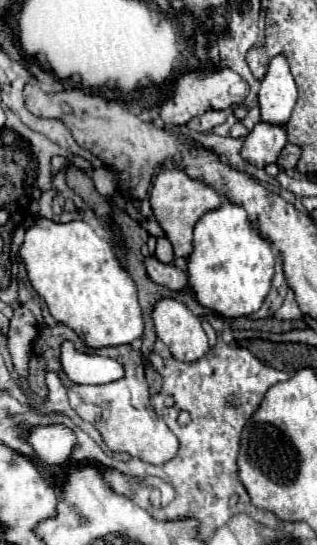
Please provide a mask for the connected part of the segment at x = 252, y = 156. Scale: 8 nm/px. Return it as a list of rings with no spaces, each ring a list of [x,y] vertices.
[[[257,123],[253,131],[245,137],[241,155],[251,165],[263,169],[269,163],[275,163],[281,149],[287,145],[287,129],[285,125],[271,125],[271,123]]]

